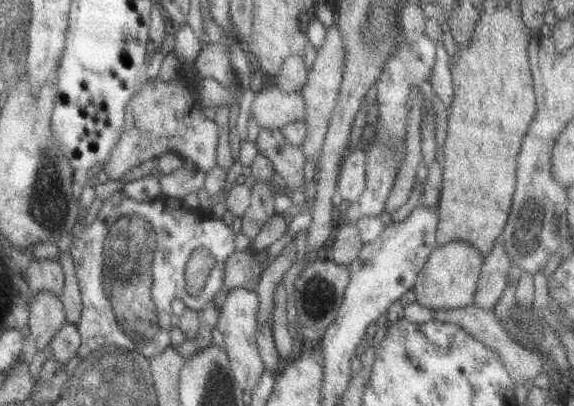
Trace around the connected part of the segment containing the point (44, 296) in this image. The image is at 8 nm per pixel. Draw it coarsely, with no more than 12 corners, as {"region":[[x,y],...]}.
{"region":[[50,291],[27,295],[25,332],[36,352],[65,323],[62,303]]}

